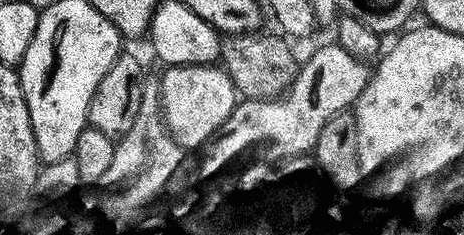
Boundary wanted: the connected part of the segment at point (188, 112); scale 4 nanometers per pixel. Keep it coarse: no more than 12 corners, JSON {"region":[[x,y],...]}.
{"region":[[224,67],[164,68],[161,118],[183,149],[204,148],[239,96]]}

